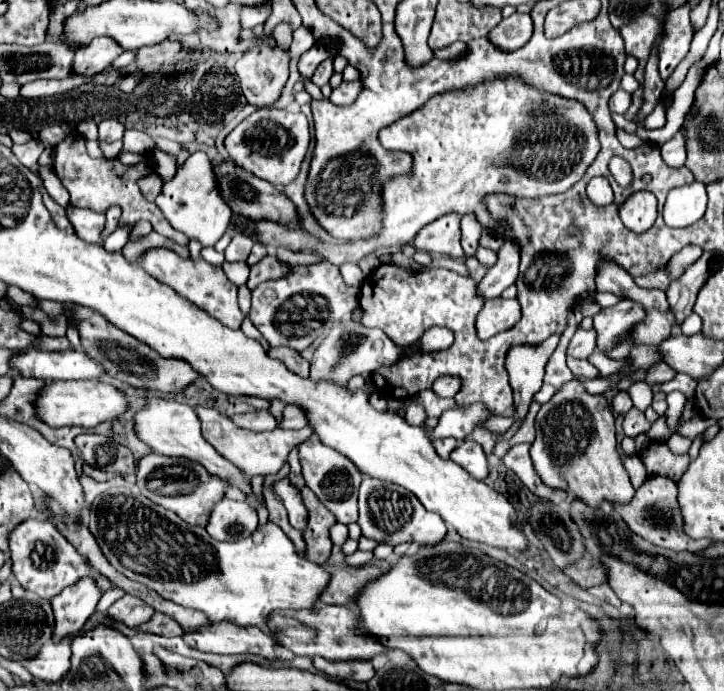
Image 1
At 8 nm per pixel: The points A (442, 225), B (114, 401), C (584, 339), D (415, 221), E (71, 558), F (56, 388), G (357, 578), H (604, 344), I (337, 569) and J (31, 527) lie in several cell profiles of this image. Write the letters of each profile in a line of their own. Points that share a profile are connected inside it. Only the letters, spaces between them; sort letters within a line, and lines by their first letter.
A
B F
C
D
E J
G I
H

